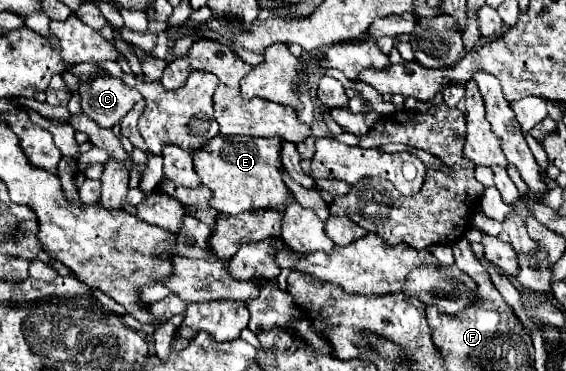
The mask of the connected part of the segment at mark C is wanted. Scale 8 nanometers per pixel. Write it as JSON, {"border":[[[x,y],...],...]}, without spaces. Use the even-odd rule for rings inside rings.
{"border":[[[94,74],[86,82],[80,80],[80,104],[86,116],[90,116],[102,128],[112,128],[120,118],[142,100],[136,88],[128,88],[120,78],[110,74]]]}

